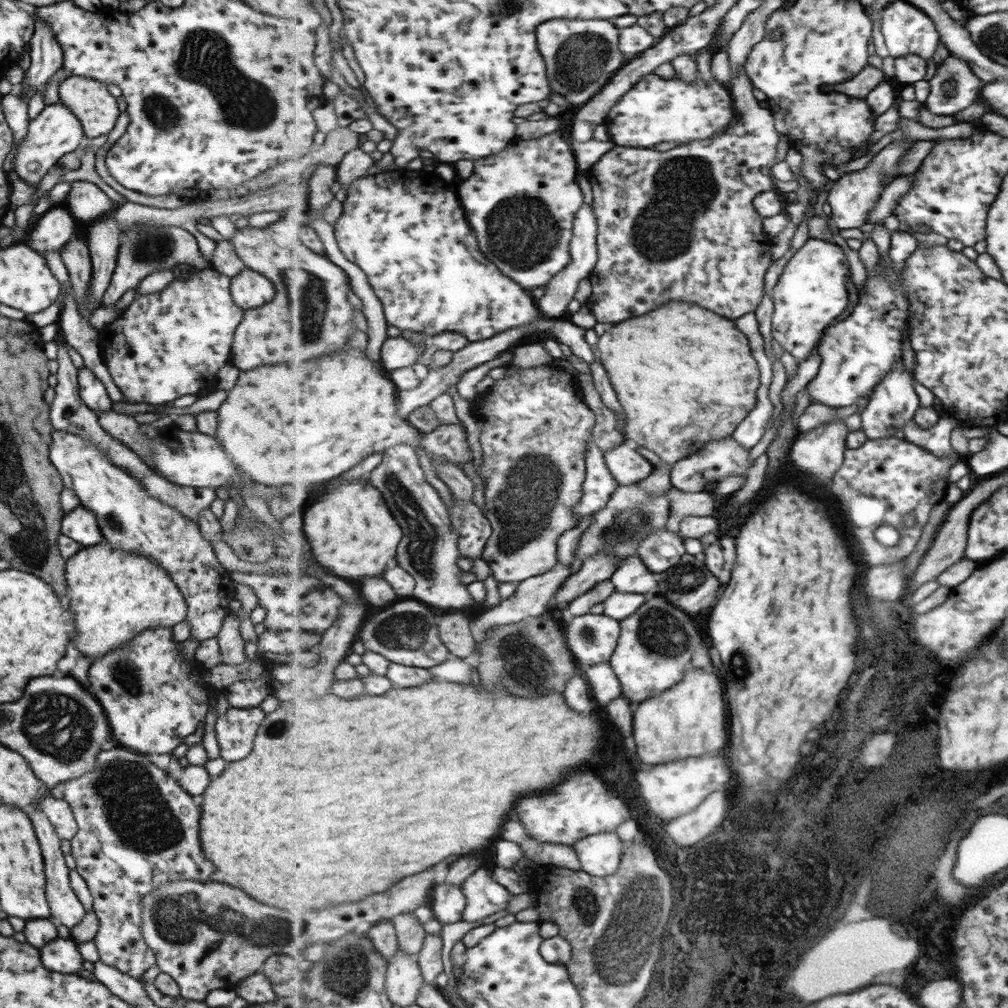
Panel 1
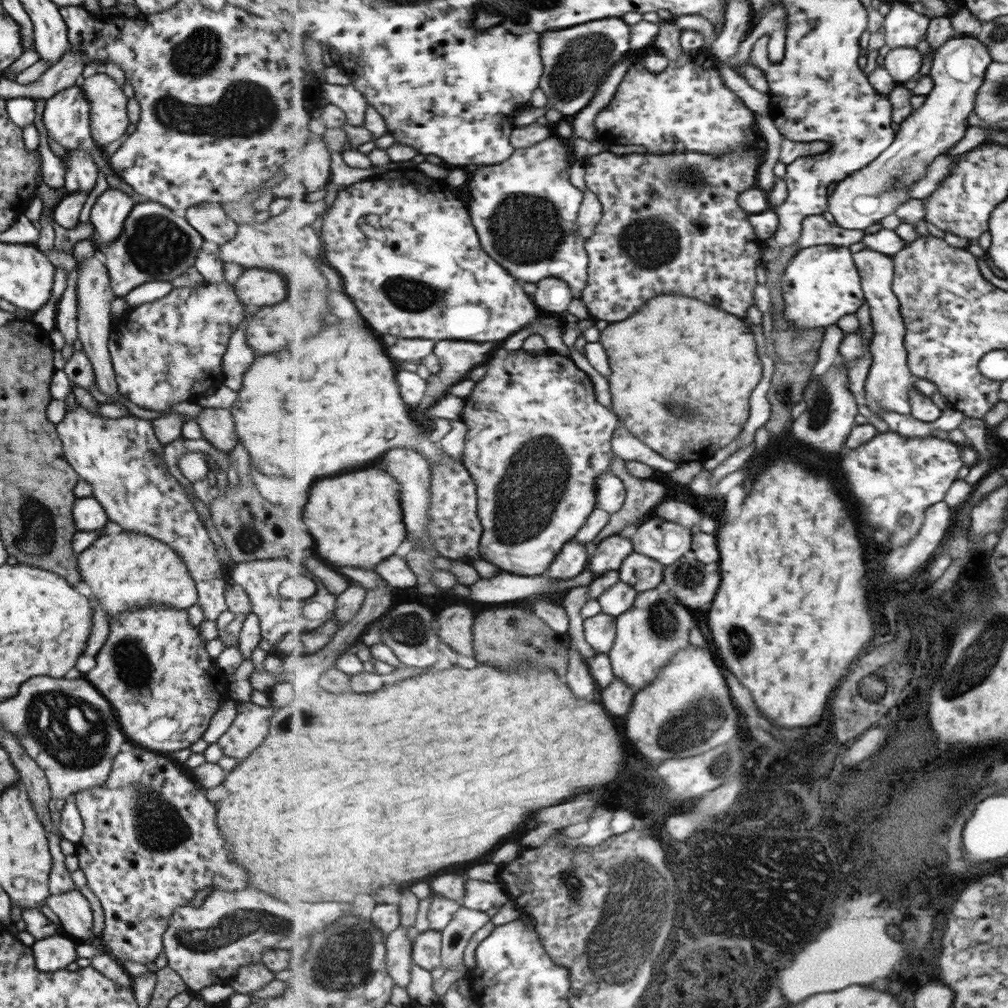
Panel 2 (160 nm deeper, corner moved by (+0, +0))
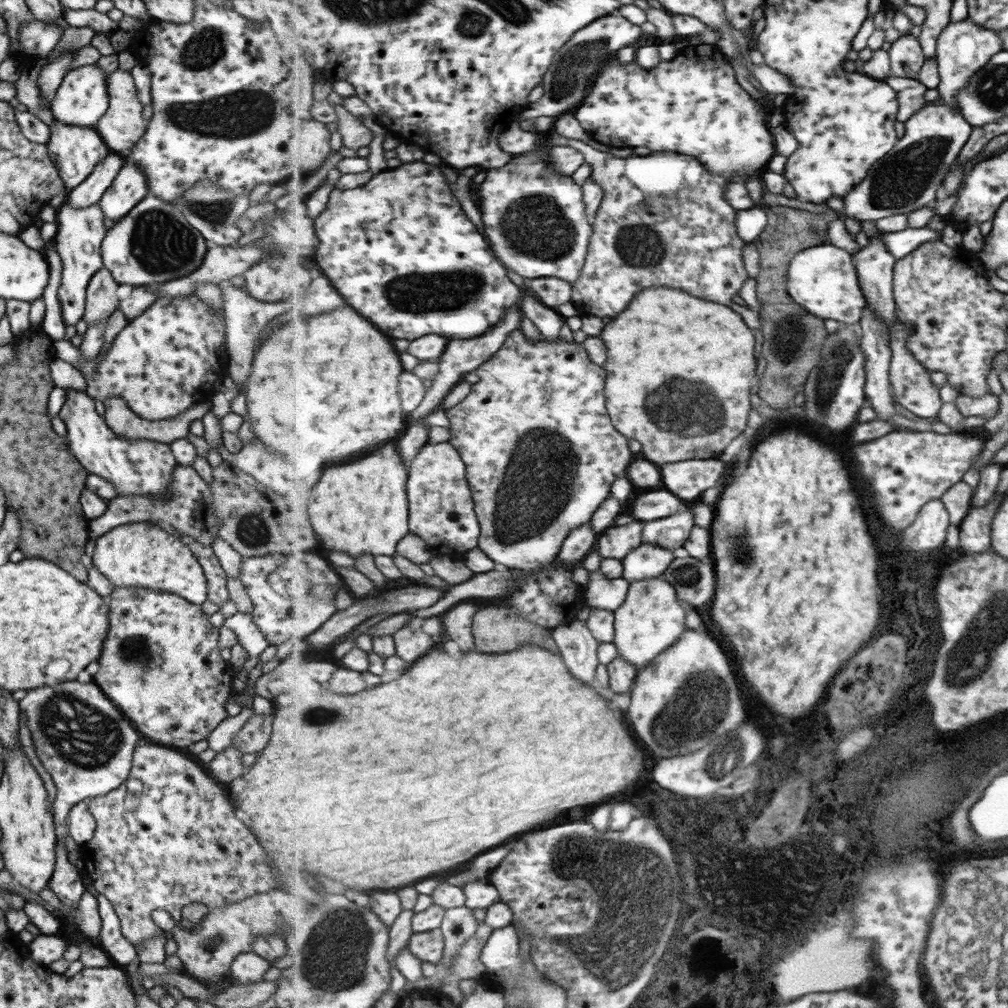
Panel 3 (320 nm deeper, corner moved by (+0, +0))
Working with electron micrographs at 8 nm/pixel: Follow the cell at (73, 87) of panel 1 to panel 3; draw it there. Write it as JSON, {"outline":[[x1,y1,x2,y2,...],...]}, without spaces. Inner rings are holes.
{"outline":[[115,69,106,78,108,107,103,116,94,124,93,128,108,146,109,151,118,154,128,154,129,150,145,132,148,120,141,117,142,104,136,95,135,85,129,71]]}

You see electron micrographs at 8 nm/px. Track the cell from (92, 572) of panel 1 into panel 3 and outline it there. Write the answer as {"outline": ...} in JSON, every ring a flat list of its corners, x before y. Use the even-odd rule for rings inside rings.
{"outline":[[148,521,125,523,95,539,92,564,113,587,141,587,179,595,200,605,207,596,207,583,194,554,177,536]]}

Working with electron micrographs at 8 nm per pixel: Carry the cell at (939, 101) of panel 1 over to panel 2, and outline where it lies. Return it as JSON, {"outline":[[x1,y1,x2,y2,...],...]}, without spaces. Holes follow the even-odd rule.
{"outline":[[957,35,935,50,934,64,929,75,933,77,934,89,924,103,907,117,896,132,894,144,882,156,837,182,827,200,827,210,833,214,835,224,849,230,865,230,897,208,911,200,909,192,933,164,933,160,955,146,968,127,965,120,974,110,974,98,985,80,986,66,991,62,987,46,977,38]]}

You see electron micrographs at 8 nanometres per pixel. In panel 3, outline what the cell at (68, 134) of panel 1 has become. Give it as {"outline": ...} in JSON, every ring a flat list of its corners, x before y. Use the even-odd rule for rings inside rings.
{"outline":[[95,63,68,70,49,104,53,120,63,124,93,128,108,107,107,77,108,74,101,71]]}

